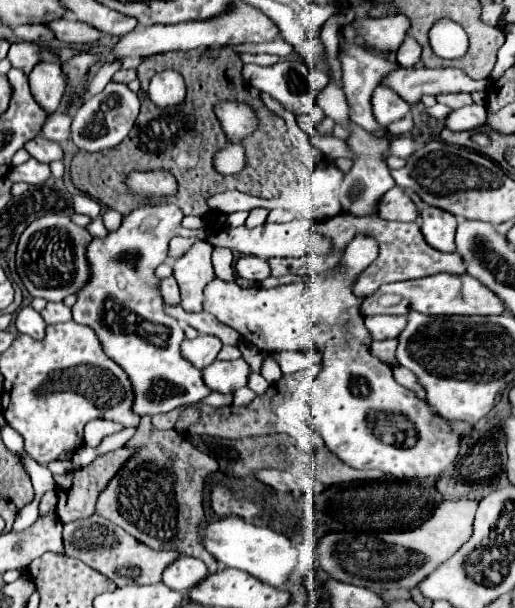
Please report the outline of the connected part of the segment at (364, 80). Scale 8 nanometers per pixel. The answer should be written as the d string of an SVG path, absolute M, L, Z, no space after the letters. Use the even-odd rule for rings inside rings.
M342 25L338 29L338 45L340 45L340 65L342 65L342 85L344 85L344 93L350 105L350 117L354 123L358 123L360 127L364 127L366 131L382 131L384 127L376 125L376 119L372 115L372 105L370 105L370 97L372 91L380 85L380 81L384 79L384 75L388 75L390 71L401 68L398 63L392 63L380 55L376 55L374 51L368 51L356 37L356 27L354 25Z

